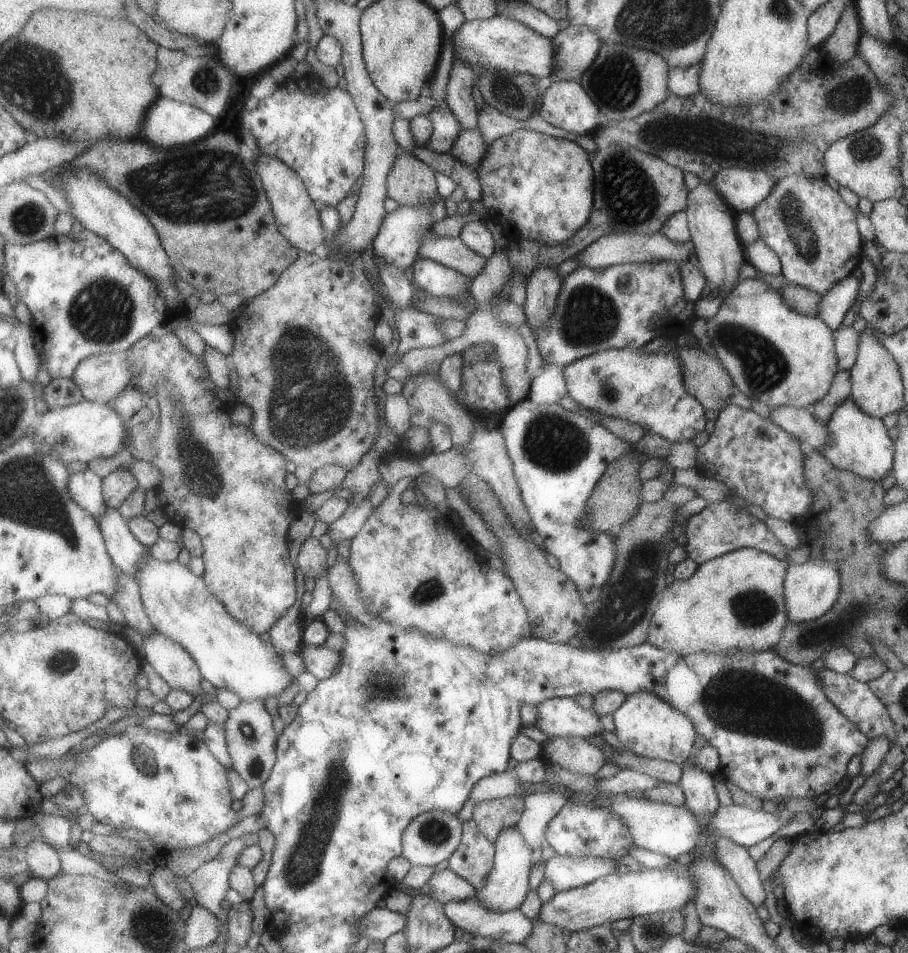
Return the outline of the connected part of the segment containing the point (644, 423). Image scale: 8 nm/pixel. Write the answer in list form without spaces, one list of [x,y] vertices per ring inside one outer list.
[[[677,347],[669,353],[644,354],[640,349],[608,349],[565,367],[569,384],[569,394],[590,412],[609,417],[618,417],[639,424],[645,432],[659,434],[673,443],[691,441],[696,434],[705,430],[705,408],[700,401],[689,395],[684,388],[681,362],[675,355]]]

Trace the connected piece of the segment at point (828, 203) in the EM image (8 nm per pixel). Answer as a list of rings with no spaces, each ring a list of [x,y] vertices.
[[[790,175],[777,180],[768,196],[751,213],[758,223],[761,239],[779,256],[781,272],[789,282],[825,295],[836,283],[846,279],[864,256],[863,237],[856,226],[857,211],[842,200],[840,193],[832,189],[825,178]]]

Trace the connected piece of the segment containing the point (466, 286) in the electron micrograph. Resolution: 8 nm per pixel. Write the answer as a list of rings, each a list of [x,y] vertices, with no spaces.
[[[419,258],[414,273],[417,288],[425,288],[436,297],[465,299],[471,293],[469,279],[464,273],[437,260]]]

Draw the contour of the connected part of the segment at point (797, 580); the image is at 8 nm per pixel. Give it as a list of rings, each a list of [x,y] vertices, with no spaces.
[[[809,559],[805,564],[791,564],[784,578],[784,599],[788,621],[807,622],[823,616],[836,604],[841,592],[840,569],[826,559]]]

